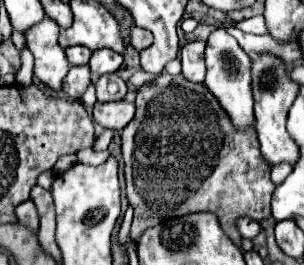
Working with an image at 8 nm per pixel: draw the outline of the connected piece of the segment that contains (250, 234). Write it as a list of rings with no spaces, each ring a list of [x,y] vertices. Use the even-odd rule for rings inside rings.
[[[241,218],[241,220],[237,220],[237,230],[239,230],[239,234],[243,238],[251,240],[261,232],[261,226],[259,226],[259,222],[255,222],[251,218]]]

